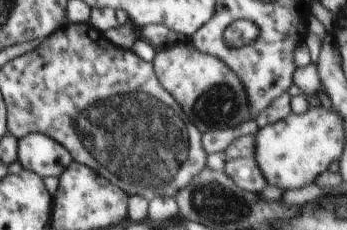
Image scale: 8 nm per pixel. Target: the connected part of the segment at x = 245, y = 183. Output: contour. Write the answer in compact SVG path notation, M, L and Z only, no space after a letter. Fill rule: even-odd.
M254 157L227 160L223 172L241 189L251 193L257 194L268 184Z

